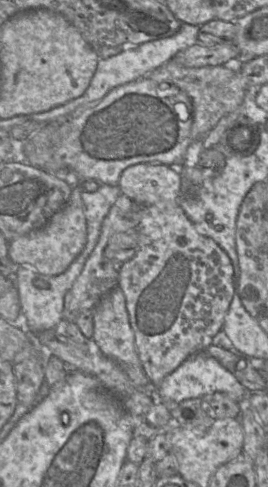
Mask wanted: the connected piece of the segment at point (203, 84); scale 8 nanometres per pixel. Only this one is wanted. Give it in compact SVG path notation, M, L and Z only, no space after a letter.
M170 60L147 76L156 82L174 84L188 96L192 104L191 138L193 141L202 141L222 117L238 109L249 87L239 70L224 65L188 68Z

